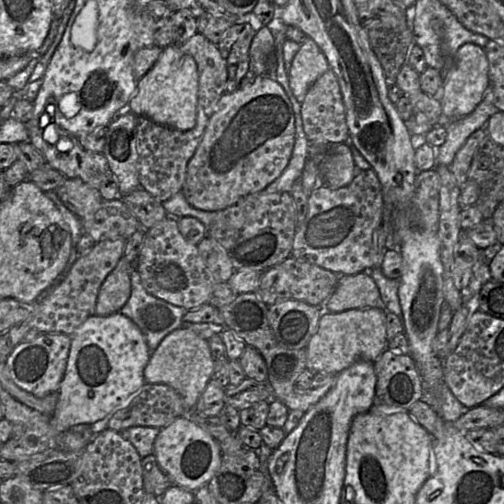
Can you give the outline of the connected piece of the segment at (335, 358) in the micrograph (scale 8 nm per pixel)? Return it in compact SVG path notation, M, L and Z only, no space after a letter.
M361 308L339 313L323 311L317 331L306 347L307 368L339 374L358 360L375 362L386 348L385 309Z

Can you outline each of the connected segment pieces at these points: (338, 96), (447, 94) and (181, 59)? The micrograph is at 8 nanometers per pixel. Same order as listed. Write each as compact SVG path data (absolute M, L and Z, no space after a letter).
M331 69L322 74L309 88L301 104L301 117L305 135L314 145L340 144L349 137L340 85L337 76Z
M474 43L462 45L449 67L444 71L444 80L439 97L443 115L457 119L471 114L481 103L489 85L489 62L483 47Z
M172 44L162 50L153 67L137 81L137 88L128 110L138 116L145 116L156 124L189 131L196 125L199 75L194 58Z

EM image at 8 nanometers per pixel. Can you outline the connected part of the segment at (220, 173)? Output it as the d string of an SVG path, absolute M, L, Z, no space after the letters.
M258 75L252 83L244 87L240 87L237 91L233 93L224 93L220 98L213 115L209 119L203 138L199 146L197 147L193 157L188 162L186 179L182 188L182 193L189 205L196 209L204 211L224 210L227 207L234 205L240 199L246 197L247 195L264 190L268 185L274 182L287 167L292 155L294 143L295 116L289 97L287 96L283 87L278 82L276 82L275 79L264 75Z

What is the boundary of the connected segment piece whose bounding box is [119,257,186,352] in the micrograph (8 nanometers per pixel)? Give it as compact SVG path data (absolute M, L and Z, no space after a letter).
M138 257L130 264L131 295L119 313L139 327L150 352L154 352L163 338L182 327L186 310L150 295L137 271Z

